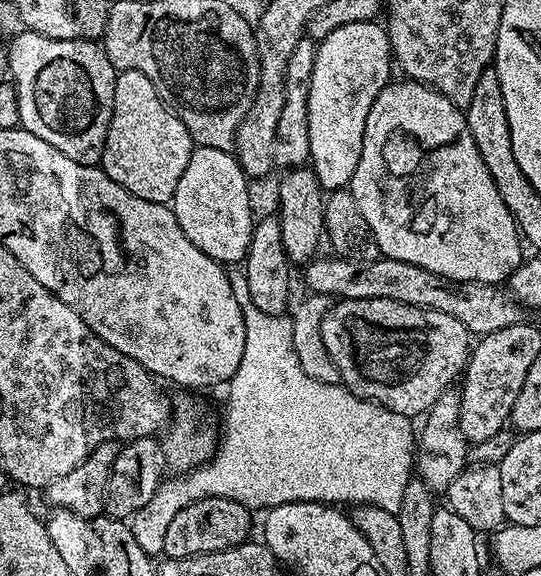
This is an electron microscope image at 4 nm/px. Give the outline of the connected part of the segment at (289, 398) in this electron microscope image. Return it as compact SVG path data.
M232 278L231 288L245 317L245 353L241 353L241 365L237 365L237 373L226 388L223 439L221 435L214 455L207 462L189 471L172 474L159 484L149 505L145 505L145 509L130 520L129 526L137 545L141 545L149 556L162 556L165 533L173 517L177 517L185 505L213 497L232 499L249 509L270 509L293 502L330 505L372 503L398 515L401 497L405 497L405 485L413 477L417 435L414 430L411 432L412 420L401 413L393 413L379 403L358 398L338 383L326 384L307 376L294 352L290 318L286 314L270 315L262 311L267 309L251 300L252 288L246 286L242 278Z

